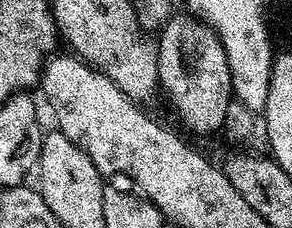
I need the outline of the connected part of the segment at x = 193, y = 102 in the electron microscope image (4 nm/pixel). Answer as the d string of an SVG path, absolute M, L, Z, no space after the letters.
M193 16L189 18L177 18L164 23L165 31L157 45L157 81L160 89L165 89L169 102L173 105L175 113L181 117L181 122L193 134L213 134L222 129L227 116L229 103L234 101L233 72L229 68L227 52L221 39L217 37L216 30L208 22L201 21Z

